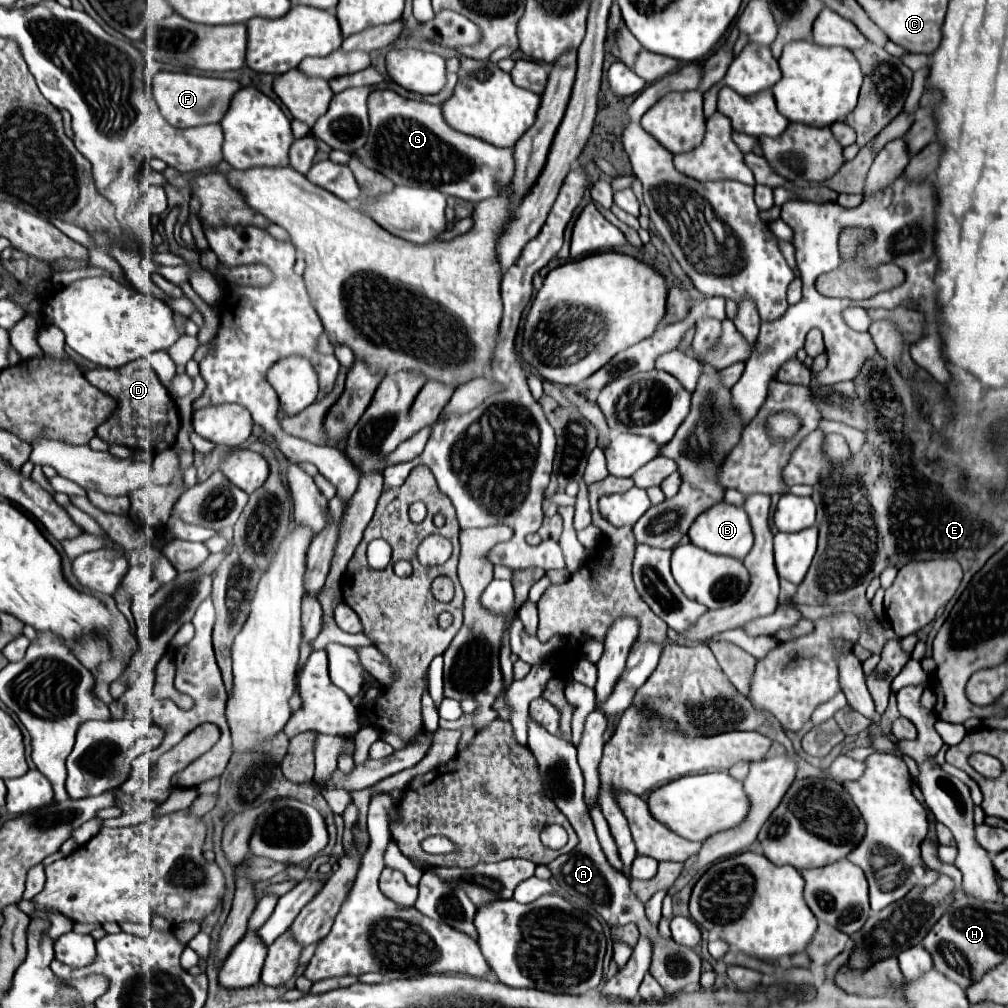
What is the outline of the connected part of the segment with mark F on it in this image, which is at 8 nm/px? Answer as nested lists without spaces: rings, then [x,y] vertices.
[[[157,72],[153,80],[153,98],[167,122],[175,128],[189,128],[189,126],[201,126],[201,124],[213,124],[221,122],[225,112],[229,110],[231,98],[239,90],[237,80],[227,78],[213,78],[213,76],[199,76],[189,72]]]

